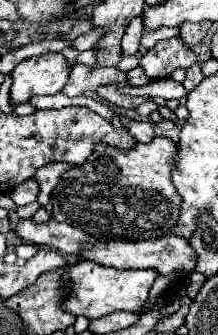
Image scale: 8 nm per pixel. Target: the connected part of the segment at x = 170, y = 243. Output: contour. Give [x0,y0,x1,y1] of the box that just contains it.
[85,236,197,276]

